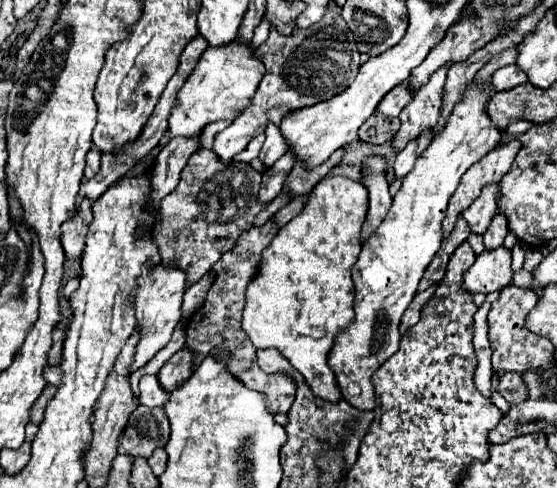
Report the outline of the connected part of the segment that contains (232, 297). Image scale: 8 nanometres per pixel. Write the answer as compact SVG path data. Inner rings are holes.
M274 217L268 219L262 227L248 229L248 233L242 233L236 247L232 251L224 253L224 257L220 257L220 261L212 267L216 277L214 277L214 283L206 295L204 305L192 315L192 319L188 323L190 331L186 331L186 347L196 353L196 359L194 359L196 365L202 363L202 359L206 355L210 355L214 347L232 351L234 357L228 363L230 373L236 375L246 387L266 393L268 395L268 409L272 413L288 413L288 409L292 407L292 401L294 401L294 393L296 393L296 385L294 385L292 377L264 373L256 361L256 347L252 345L252 341L248 341L248 335L242 329L242 311L244 311L244 301L246 301L246 287L250 285L250 281L256 275L256 269L260 267L258 261L262 257L262 251L270 245L270 241L278 235L278 231L280 231L280 225L276 223Z

